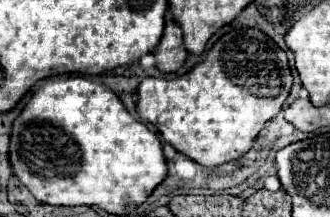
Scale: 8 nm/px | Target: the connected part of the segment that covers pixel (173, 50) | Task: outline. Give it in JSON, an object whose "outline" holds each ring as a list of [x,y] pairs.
{"outline":[[[168,21],[164,35],[162,35],[162,39],[154,51],[156,69],[160,69],[164,73],[174,73],[184,65],[186,57],[188,57],[188,53],[184,49],[182,31],[174,21]]]}

